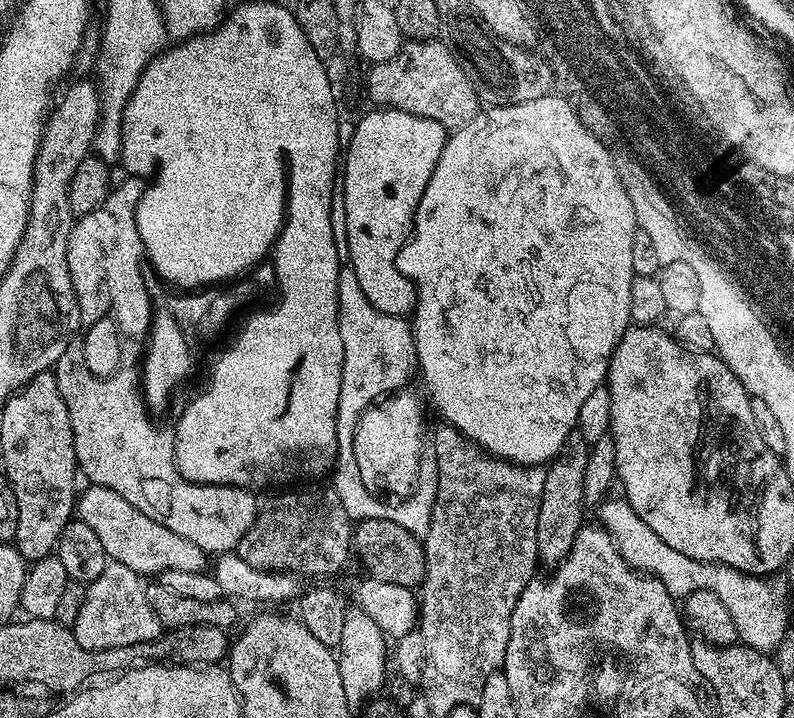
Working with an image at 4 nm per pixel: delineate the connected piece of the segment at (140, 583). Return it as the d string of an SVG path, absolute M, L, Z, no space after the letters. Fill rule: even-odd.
M110 562L92 584L83 589L84 601L76 612L76 621L70 624L78 646L90 652L105 652L131 644L152 642L162 634L162 625L146 598L145 581L130 566Z

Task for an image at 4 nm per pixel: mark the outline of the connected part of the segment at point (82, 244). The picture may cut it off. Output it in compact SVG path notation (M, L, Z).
M128 176L127 178L124 178L124 181L117 183L115 187L109 191L108 197L104 199L102 202L102 206L98 206L98 210L90 210L90 214L86 214L85 216L79 217L73 223L72 229L70 230L70 242L66 246L66 262L70 266L70 278L73 280L74 278L90 278L90 274L94 276L94 272L100 272L100 270L94 270L94 268L116 268L114 264L128 264L128 262L142 262L145 259L144 254L144 243L142 242L142 238L138 234L138 222L136 221L136 211L138 210L138 202L140 201L140 196L145 190L146 184L143 179L139 176Z

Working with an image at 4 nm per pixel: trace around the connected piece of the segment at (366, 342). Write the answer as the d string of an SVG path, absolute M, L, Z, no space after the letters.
M350 266L341 267L338 274L338 330L342 334L344 361L342 362L342 390L338 394L338 454L334 471L331 473L331 487L342 498L342 507L354 522L366 518L386 518L398 522L406 530L418 537L425 537L430 530L431 511L412 512L408 502L396 502L396 505L383 504L362 482L358 472L358 462L354 456L354 430L356 423L371 404L381 398L403 389L411 376L418 372L416 362L416 343L412 325L405 317L394 314L382 314L370 306L366 294L362 294L362 285Z

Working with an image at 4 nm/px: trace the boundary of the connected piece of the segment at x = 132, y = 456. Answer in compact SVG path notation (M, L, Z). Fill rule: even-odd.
M135 392L128 400L67 400L70 410L70 426L74 430L74 450L79 471L88 479L89 485L97 484L122 494L130 506L142 510L146 518L154 518L166 530L194 542L205 554L228 554L242 542L246 530L254 526L258 503L257 493L246 488L235 488L225 484L195 484L178 470L176 446L171 431L163 432L150 415L141 393Z

